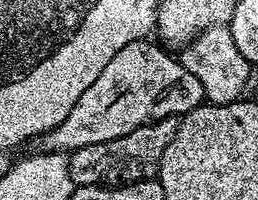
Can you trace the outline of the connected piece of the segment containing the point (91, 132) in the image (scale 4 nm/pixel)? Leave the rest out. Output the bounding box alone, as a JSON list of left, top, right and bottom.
[43,39,204,153]

